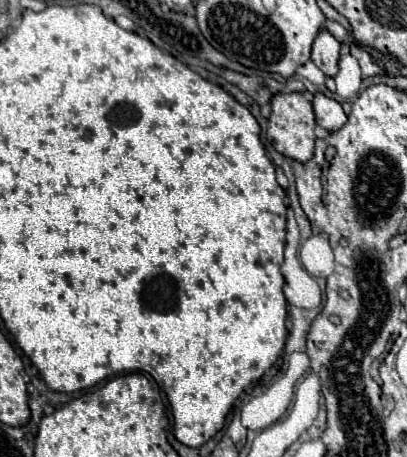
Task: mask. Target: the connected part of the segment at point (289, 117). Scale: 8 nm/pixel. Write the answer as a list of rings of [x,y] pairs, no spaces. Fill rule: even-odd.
[[[280,93],[272,99],[272,115],[268,119],[268,139],[272,141],[272,147],[282,153],[288,159],[294,159],[298,163],[306,163],[314,155],[314,135],[316,121],[312,105],[304,99],[302,93]]]

